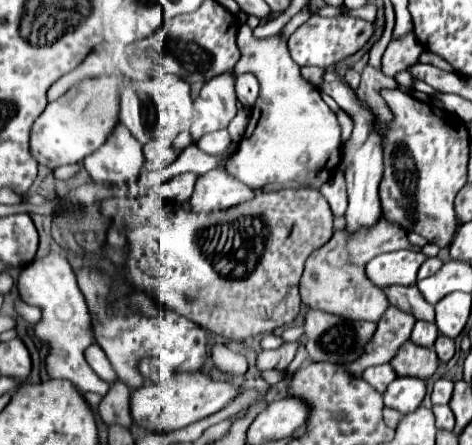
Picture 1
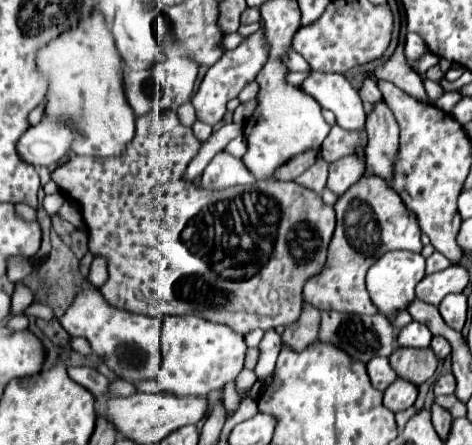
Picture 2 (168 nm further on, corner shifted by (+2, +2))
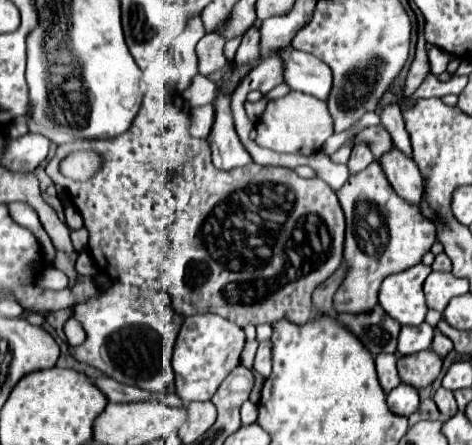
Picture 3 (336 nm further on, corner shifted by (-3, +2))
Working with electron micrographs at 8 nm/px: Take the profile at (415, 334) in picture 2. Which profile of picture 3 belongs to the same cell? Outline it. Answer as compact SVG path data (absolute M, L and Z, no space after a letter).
M429 323L403 327L399 333L399 345L397 345L399 355L411 355L411 353L429 349L433 343L433 335L435 335L435 329Z

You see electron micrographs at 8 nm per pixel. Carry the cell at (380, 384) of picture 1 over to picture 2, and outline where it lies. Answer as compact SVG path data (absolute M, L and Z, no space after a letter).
M374 357L372 361L368 361L366 367L368 367L372 385L380 391L384 391L388 385L392 385L392 381L398 379L398 375L394 373L394 369L388 363L388 357Z

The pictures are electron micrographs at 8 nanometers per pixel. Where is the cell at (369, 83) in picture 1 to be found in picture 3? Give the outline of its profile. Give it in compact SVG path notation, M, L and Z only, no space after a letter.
M393 145L391 151L381 155L381 159L377 159L377 161L379 161L387 181L391 183L391 187L395 189L395 193L399 197L403 197L409 203L421 201L423 181L421 181L419 169L411 157L407 157L403 151L399 151Z

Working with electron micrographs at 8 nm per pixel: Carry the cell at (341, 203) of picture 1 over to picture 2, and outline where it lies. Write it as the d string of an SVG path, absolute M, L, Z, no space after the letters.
M350 155L350 157L342 157L334 163L330 163L330 175L328 175L328 187L336 193L342 195L346 189L350 189L362 175L364 175L364 159Z

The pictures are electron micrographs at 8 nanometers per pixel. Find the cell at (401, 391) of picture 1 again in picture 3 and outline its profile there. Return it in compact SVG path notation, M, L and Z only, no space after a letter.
M397 385L389 395L387 395L387 405L393 413L409 417L417 407L419 407L419 395L417 389L411 385Z

